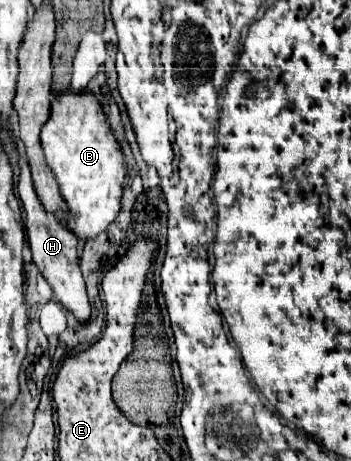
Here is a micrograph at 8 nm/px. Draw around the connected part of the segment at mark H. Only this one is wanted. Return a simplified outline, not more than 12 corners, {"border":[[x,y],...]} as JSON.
{"border":[[20,161],[32,261],[54,297],[80,321],[90,301],[76,235],[36,197]]}

